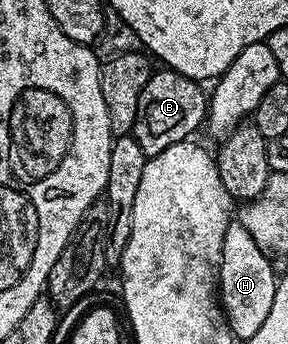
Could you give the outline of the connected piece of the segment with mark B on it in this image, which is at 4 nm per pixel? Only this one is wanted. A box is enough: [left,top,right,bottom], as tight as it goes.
[131,67,208,157]

